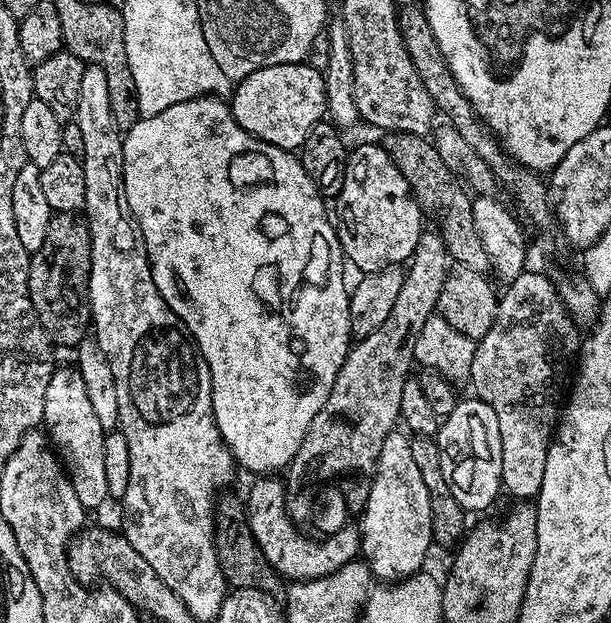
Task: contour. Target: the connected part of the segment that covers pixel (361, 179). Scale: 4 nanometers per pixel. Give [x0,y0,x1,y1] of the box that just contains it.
[334,142,422,275]

